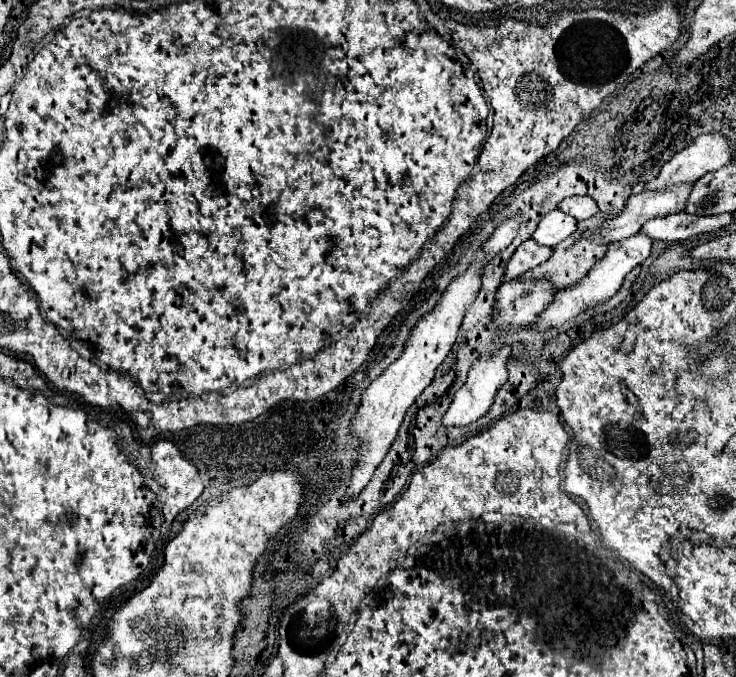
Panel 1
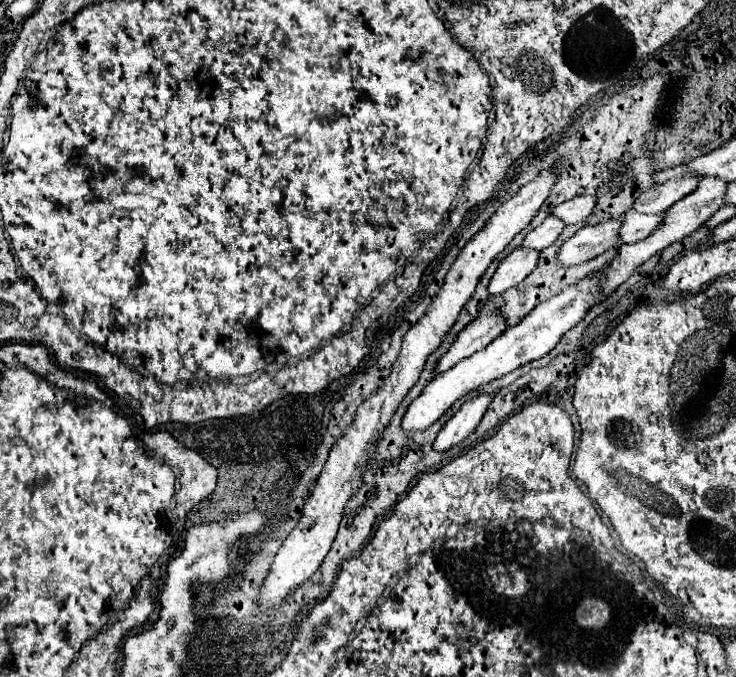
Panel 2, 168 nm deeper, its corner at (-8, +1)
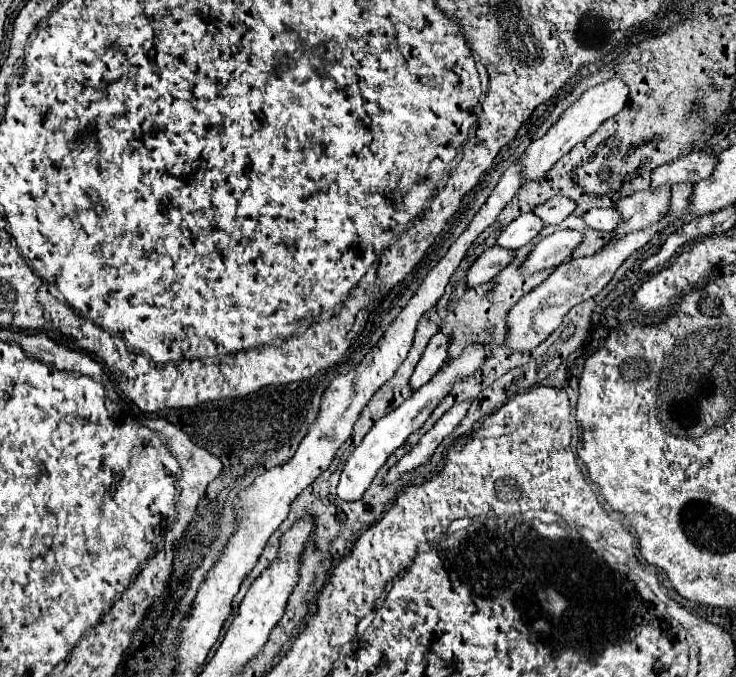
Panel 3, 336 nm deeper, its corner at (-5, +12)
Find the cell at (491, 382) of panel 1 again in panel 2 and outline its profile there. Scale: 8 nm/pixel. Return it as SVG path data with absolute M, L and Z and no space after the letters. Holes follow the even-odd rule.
M478 393L476 397L468 399L442 427L442 431L438 433L434 441L434 449L446 451L450 449L450 445L456 445L462 439L466 439L484 417L484 411L490 407L492 399L494 399L492 393Z

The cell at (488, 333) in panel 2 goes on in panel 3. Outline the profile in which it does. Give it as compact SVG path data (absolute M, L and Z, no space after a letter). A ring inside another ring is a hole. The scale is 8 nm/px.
M437 332L429 340L429 344L427 344L427 348L425 348L425 352L423 352L423 356L421 356L413 376L411 376L411 380L409 380L411 390L421 388L423 384L427 384L439 372L439 368L447 360L447 350L449 350L449 336Z

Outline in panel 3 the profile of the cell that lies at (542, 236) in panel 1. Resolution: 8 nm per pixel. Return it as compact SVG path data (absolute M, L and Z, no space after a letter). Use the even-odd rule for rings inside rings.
M533 212L521 214L499 234L497 246L507 248L507 250L517 250L525 246L533 236L537 236L541 228L543 228L543 222Z

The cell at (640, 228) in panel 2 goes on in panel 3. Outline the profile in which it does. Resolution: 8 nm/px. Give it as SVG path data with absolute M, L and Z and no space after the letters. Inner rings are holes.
M601 208L601 210L589 210L583 214L583 222L593 228L593 230L603 230L603 232L613 232L619 224L617 208Z

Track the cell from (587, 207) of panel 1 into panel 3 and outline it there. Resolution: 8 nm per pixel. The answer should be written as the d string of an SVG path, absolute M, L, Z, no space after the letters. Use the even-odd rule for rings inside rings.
M555 196L551 198L549 202L537 206L533 210L533 214L537 214L545 226L551 226L551 224L559 224L563 222L571 212L575 210L575 204L569 200L569 198L563 198L563 196Z

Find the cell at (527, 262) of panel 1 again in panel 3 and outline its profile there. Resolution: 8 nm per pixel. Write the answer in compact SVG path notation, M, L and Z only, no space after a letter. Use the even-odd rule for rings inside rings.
M501 246L487 248L469 268L465 284L479 286L479 284L489 282L497 272L501 272L501 268L505 268L509 264L511 258L513 258L513 250L505 250Z

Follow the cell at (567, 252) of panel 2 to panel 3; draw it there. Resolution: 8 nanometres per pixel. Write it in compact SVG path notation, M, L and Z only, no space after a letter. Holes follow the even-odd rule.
M557 230L557 232L553 232L551 236L539 240L533 246L529 256L521 264L521 272L533 274L533 272L539 272L543 268L557 268L559 264L563 264L571 256L571 252L577 248L581 238L583 236L577 230Z

